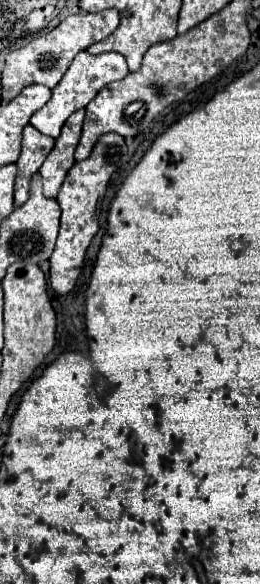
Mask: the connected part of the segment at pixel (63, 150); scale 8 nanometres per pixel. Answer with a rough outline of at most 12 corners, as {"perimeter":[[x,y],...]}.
{"perimeter":[[84,109],[66,119],[40,167],[46,197],[58,195],[80,141]]}

